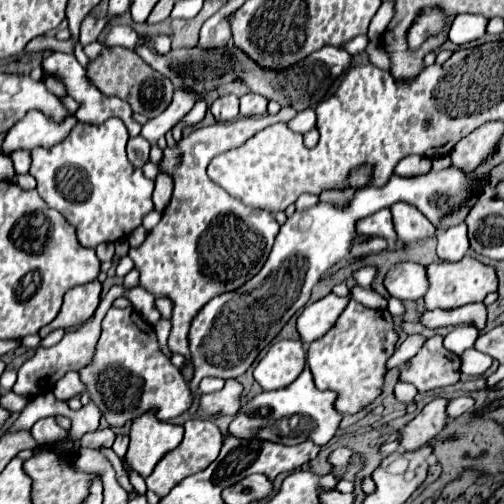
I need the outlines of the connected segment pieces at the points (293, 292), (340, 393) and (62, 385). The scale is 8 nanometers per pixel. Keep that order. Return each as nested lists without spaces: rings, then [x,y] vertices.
[[[447,168],[441,172],[429,172],[427,176],[401,178],[391,176],[385,186],[363,186],[357,188],[345,206],[335,204],[317,204],[313,208],[295,212],[281,226],[275,246],[261,268],[249,282],[235,291],[225,292],[211,299],[191,323],[189,348],[195,366],[193,376],[193,394],[203,376],[215,378],[237,378],[241,376],[259,356],[259,352],[271,344],[271,340],[281,332],[287,320],[305,306],[311,296],[313,286],[325,276],[335,274],[353,260],[343,260],[355,238],[357,238],[357,220],[375,214],[381,208],[389,208],[395,202],[407,202],[415,206],[421,214],[435,224],[443,212],[449,212],[467,196],[467,174],[459,168]]]
[[[351,300],[339,314],[333,328],[309,344],[307,364],[311,368],[315,386],[319,390],[337,392],[335,410],[343,414],[359,412],[381,394],[385,362],[395,352],[395,344],[397,332],[391,324],[391,314],[387,310],[373,310]]]
[[[67,372],[53,388],[53,394],[57,400],[69,400],[83,392],[83,382],[79,380],[77,372]]]

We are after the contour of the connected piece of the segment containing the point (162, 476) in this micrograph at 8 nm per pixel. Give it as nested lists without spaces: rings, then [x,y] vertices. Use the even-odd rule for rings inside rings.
[[[193,418],[193,420],[185,422],[183,442],[177,446],[177,450],[169,452],[169,454],[155,466],[155,470],[151,472],[151,476],[145,480],[145,482],[147,482],[147,490],[157,492],[159,496],[169,494],[183,478],[205,470],[205,468],[217,458],[221,446],[223,446],[221,430],[219,430],[213,422],[209,422],[209,420],[199,420],[199,418]]]

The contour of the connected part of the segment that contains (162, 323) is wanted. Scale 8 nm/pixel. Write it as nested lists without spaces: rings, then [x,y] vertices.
[[[161,318],[157,324],[155,324],[155,334],[157,334],[157,340],[159,340],[159,346],[161,350],[165,352],[165,355],[170,358],[172,352],[167,348],[167,336],[169,336],[169,330],[171,330],[171,322]]]

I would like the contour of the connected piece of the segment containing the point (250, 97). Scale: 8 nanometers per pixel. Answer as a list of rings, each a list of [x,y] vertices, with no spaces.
[[[245,94],[241,100],[241,116],[261,116],[267,114],[267,100],[259,94]]]

